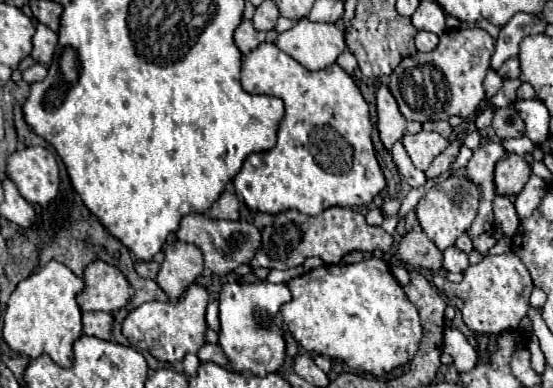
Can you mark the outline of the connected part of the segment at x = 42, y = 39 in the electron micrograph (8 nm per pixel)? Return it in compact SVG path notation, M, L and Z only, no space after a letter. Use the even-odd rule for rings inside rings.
M37 25L37 31L33 35L33 51L31 57L41 63L41 65L49 65L53 59L57 47L57 33L47 29L47 25Z

